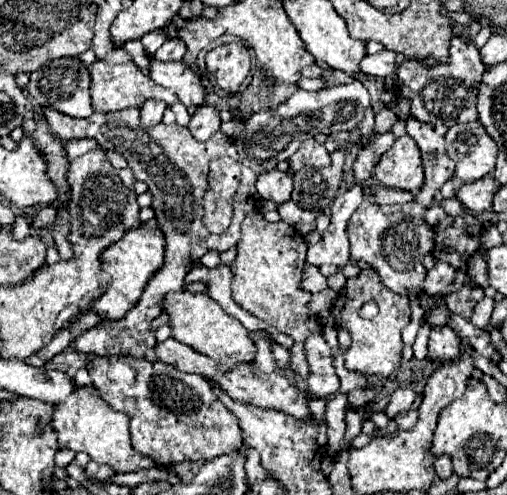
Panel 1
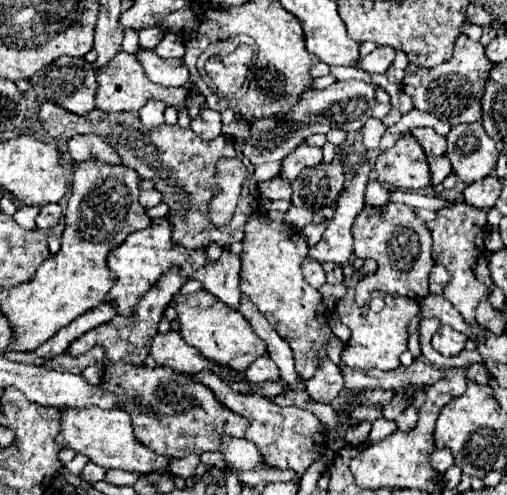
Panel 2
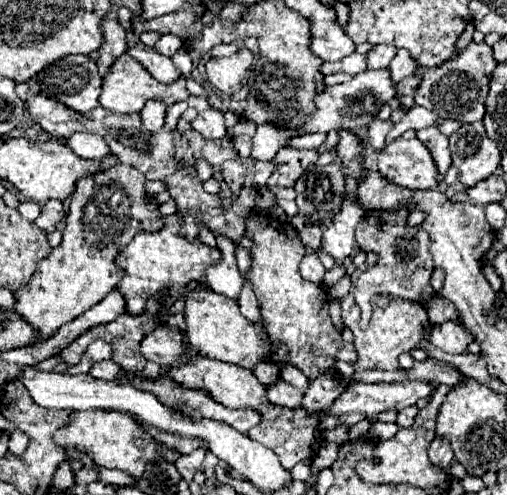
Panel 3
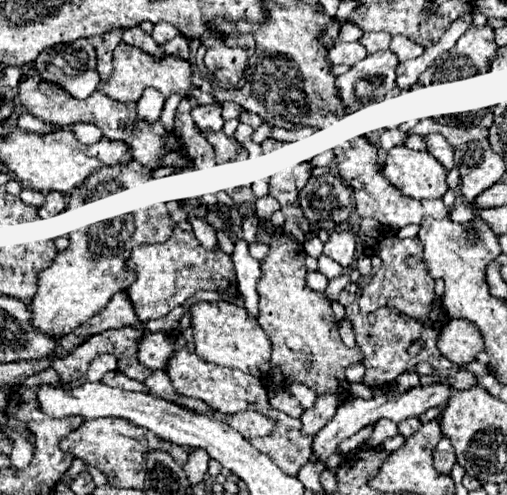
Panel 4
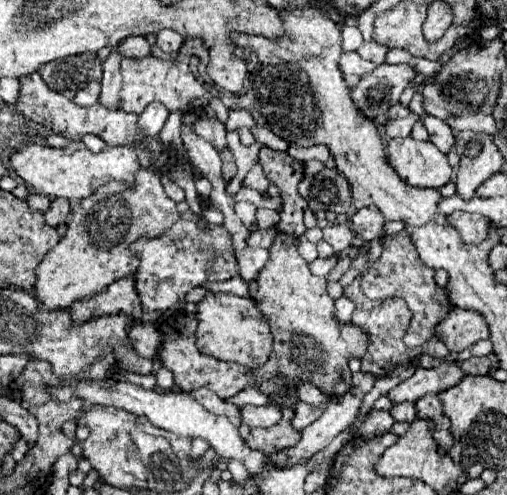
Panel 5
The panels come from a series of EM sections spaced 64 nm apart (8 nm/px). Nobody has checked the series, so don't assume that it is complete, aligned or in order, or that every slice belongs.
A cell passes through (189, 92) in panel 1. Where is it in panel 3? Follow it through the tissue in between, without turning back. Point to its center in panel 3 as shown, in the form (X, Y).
(158, 66)

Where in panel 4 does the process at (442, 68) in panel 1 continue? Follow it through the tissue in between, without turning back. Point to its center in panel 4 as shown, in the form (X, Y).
(462, 74)

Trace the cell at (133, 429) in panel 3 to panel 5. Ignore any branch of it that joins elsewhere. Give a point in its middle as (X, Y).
(110, 448)

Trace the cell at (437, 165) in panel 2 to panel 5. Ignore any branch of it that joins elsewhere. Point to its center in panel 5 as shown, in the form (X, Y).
(443, 137)

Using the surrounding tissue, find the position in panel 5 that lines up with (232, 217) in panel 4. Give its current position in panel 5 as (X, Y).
(230, 207)

